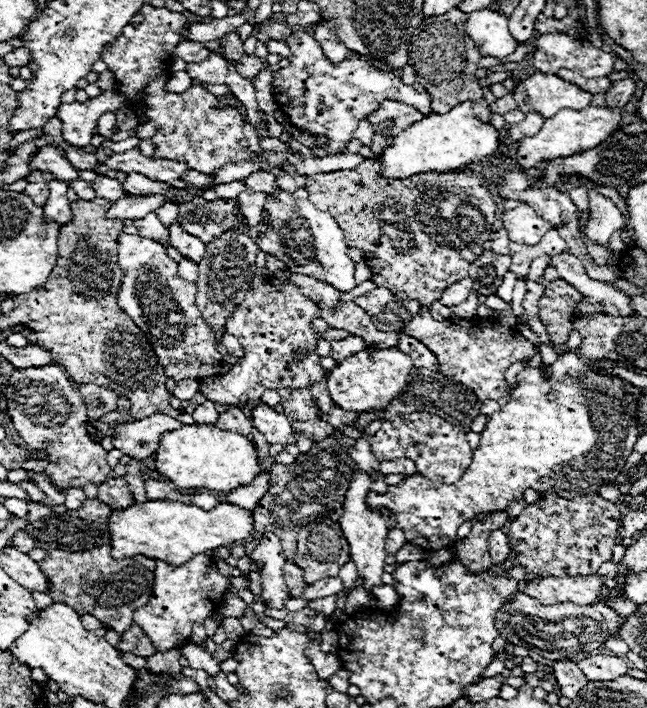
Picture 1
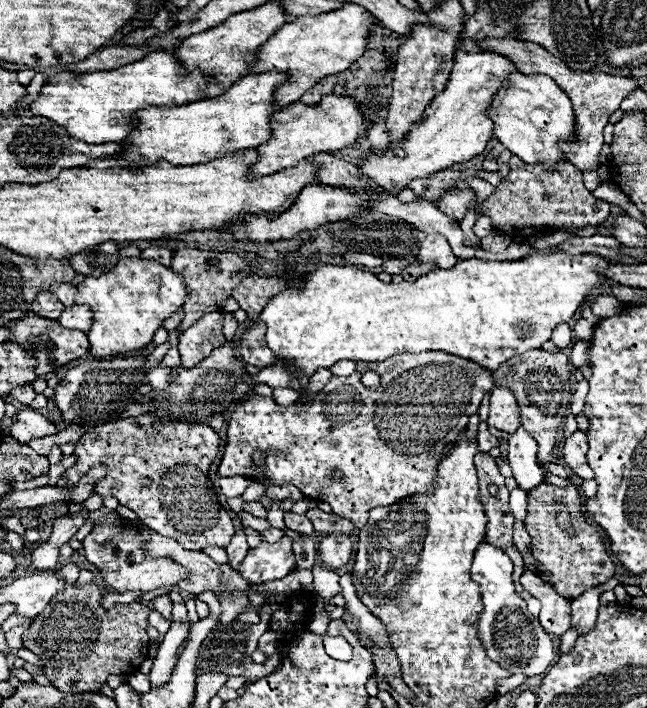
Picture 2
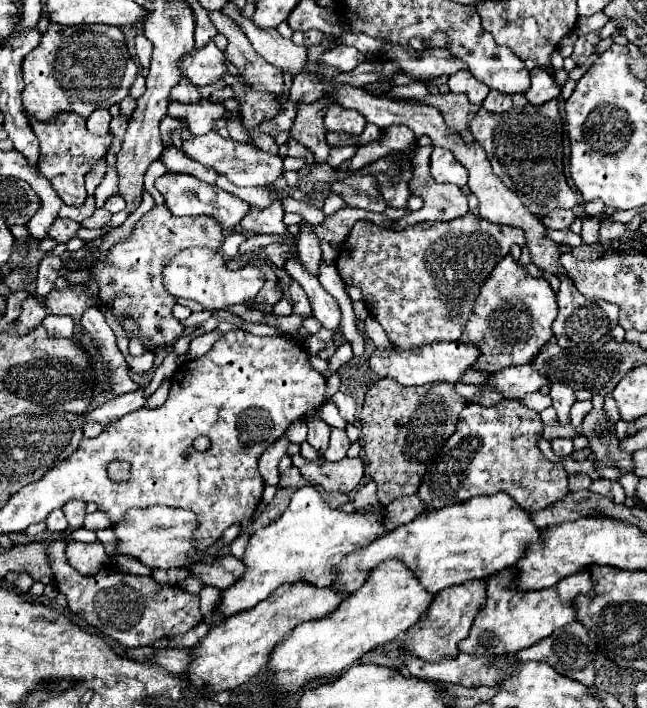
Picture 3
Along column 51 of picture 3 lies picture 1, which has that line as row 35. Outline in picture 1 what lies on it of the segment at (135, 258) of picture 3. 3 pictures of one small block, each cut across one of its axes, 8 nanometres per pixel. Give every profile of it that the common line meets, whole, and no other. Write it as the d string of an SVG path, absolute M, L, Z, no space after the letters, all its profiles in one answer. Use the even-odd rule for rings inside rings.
M292 32L288 46L292 52L290 66L274 72L274 98L278 102L278 108L292 124L308 128L308 132L328 136L330 144L326 148L314 150L316 156L342 152L360 120L370 116L380 106L380 100L390 98L412 104L414 108L420 108L424 116L432 110L428 92L416 92L394 72L382 72L358 58L344 60L340 64L328 62L312 32Z

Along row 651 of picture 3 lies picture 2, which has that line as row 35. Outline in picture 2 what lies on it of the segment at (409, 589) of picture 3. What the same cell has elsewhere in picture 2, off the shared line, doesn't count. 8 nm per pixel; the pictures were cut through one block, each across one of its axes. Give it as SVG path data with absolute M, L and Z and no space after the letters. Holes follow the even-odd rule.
M350 2L328 14L298 16L276 30L274 36L258 50L258 60L252 64L252 72L262 74L274 70L290 74L290 82L276 90L276 106L284 108L292 102L298 102L300 96L314 88L324 76L348 70L364 54L372 26L374 18L366 12L366 8Z

